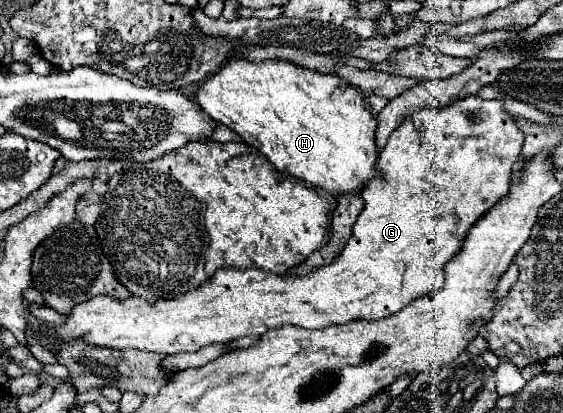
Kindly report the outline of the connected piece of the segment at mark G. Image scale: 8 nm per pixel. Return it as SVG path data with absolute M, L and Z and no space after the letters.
M468 96L464 100L458 100L450 106L444 108L422 108L418 112L414 112L410 118L406 118L402 122L402 126L398 130L394 130L388 138L388 144L384 146L384 150L380 152L380 158L376 162L376 168L380 172L380 176L372 178L368 182L368 186L362 190L362 198L364 198L364 210L360 212L358 220L352 226L352 236L348 238L346 246L342 248L342 252L334 258L332 264L326 264L322 268L316 268L312 272L308 272L306 276L298 276L298 274L274 274L274 272L266 272L260 268L220 268L212 278L208 278L204 284L200 284L198 288L178 296L178 298L168 298L168 300L156 300L154 304L148 304L144 298L136 298L130 296L126 300L118 300L114 296L108 294L100 294L94 296L92 300L86 300L78 306L74 306L70 310L70 314L66 314L66 322L62 324L48 324L48 322L40 322L42 326L42 338L48 340L52 346L60 344L60 342L70 342L70 340L78 340L82 338L86 344L90 346L102 346L102 348L114 348L114 350L126 350L126 348L136 348L142 352L160 352L160 354L182 354L182 352L196 352L202 346L214 344L214 342L232 342L238 340L242 336L262 336L268 330L286 326L286 324L294 324L294 326L306 326L306 328L322 328L322 326L330 326L330 324L342 324L342 322L350 322L356 318L364 318L364 320L380 320L386 318L398 310L402 310L402 306L406 306L410 300L442 286L444 282L444 266L446 262L450 262L450 258L454 258L460 250L462 250L462 242L468 234L468 230L474 226L474 222L478 222L490 208L494 208L494 204L498 200L502 200L510 188L510 170L512 164L518 160L520 156L520 148L522 148L522 132L518 130L514 118L502 108L502 100L484 100L480 96Z

